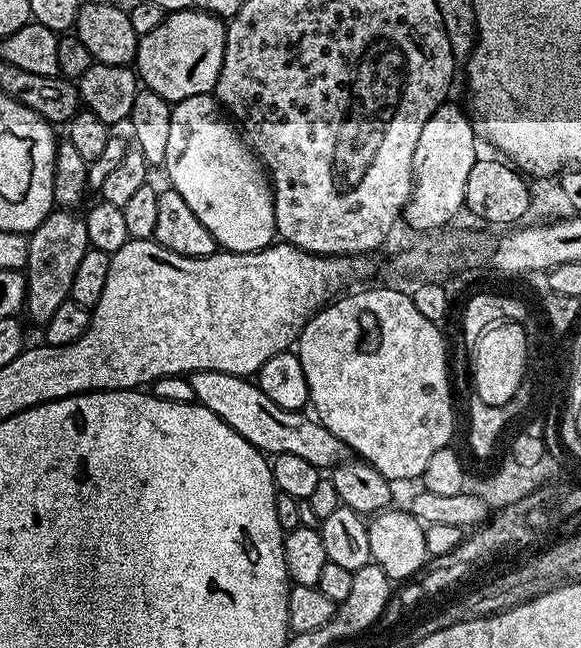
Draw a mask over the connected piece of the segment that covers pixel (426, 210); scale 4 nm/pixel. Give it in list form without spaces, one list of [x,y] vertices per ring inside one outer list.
[[[445,102],[430,114],[422,134],[418,137],[418,146],[414,150],[412,163],[412,197],[404,207],[403,223],[409,224],[416,234],[427,234],[449,227],[448,223],[464,208],[466,181],[470,169],[478,159],[476,144],[478,137],[469,113],[464,112],[453,102]]]

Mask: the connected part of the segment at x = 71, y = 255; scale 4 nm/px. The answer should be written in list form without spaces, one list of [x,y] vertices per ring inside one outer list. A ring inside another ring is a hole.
[[[54,210],[28,236],[28,246],[28,289],[24,312],[37,326],[43,326],[48,323],[50,314],[71,297],[78,262],[82,262],[82,254],[86,254],[90,247],[86,226],[75,211]]]

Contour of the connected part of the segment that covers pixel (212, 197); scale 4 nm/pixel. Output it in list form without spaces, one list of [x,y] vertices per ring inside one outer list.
[[[215,95],[195,96],[172,104],[170,138],[166,141],[166,158],[162,168],[168,171],[167,183],[175,192],[182,194],[182,202],[194,210],[194,218],[198,218],[198,222],[210,230],[221,249],[257,252],[277,239],[270,177],[255,152],[245,144],[243,135],[234,127],[233,121],[226,118]]]

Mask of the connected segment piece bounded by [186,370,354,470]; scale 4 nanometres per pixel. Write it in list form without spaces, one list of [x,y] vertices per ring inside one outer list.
[[[218,370],[190,372],[186,378],[196,395],[195,403],[218,414],[222,422],[229,424],[238,434],[242,434],[242,438],[246,438],[246,442],[265,454],[298,454],[298,458],[306,458],[306,462],[321,470],[331,470],[353,459],[352,449],[342,442],[342,438],[334,438],[324,424],[303,411],[291,412],[282,410],[282,406],[274,406],[274,402],[262,394],[259,384],[251,379],[218,374]]]

